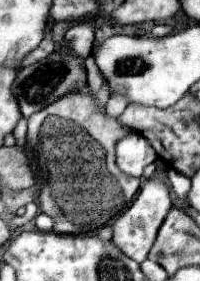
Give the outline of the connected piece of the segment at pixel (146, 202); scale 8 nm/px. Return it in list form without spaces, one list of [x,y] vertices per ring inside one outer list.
[[[147,179],[139,191],[141,193],[137,193],[133,205],[119,219],[113,219],[111,225],[113,225],[115,245],[121,251],[125,251],[127,257],[135,259],[137,263],[143,263],[147,259],[147,253],[149,253],[155,237],[157,237],[157,231],[159,231],[161,223],[165,221],[165,217],[171,209],[171,197],[169,197],[167,185],[161,183],[161,181],[153,181],[153,179]]]

